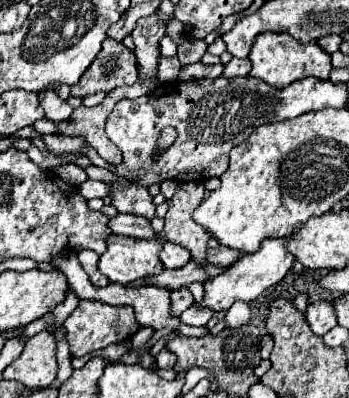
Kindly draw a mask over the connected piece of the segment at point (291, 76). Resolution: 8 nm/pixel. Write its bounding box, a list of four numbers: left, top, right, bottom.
[250,32,332,88]

